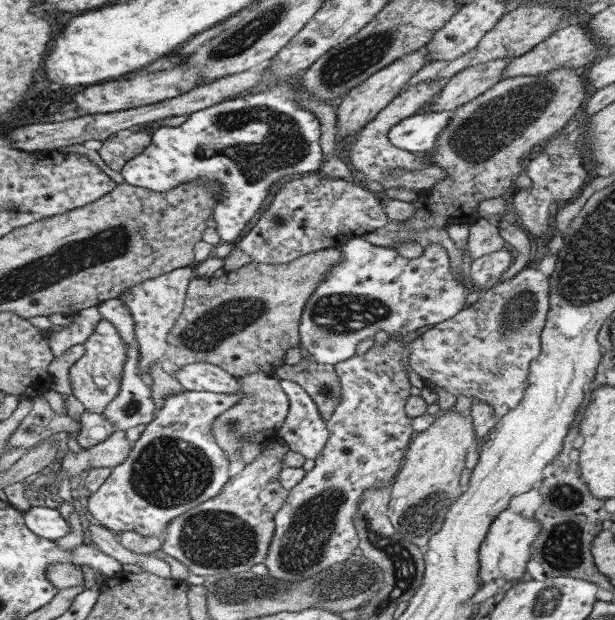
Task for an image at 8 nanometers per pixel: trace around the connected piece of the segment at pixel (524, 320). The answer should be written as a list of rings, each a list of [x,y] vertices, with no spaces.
[[[537,266],[523,269],[509,280],[502,280],[478,298],[471,306],[462,308],[455,317],[434,324],[409,343],[409,369],[418,373],[427,385],[438,385],[448,393],[466,395],[491,405],[493,416],[500,419],[523,399],[528,385],[529,369],[541,352],[541,333],[549,312],[549,277]]]

